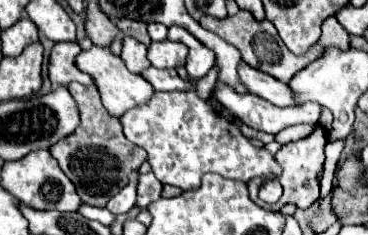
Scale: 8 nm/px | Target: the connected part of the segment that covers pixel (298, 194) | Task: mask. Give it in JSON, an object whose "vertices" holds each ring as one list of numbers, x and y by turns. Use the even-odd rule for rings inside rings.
{"vertices":[[315,127,315,131,309,135,309,137,305,137,305,139,301,139,301,141,295,141,295,143,287,143,287,145,283,145,279,151,277,151,277,155,275,155,275,159,281,163,281,167,283,167,283,173,281,173,281,177,279,177,279,183,283,185,283,195,281,195,281,199,277,201,277,203,273,203,273,205,269,205,269,203,263,203,261,199,259,199,259,187,261,187,261,181,259,179,253,179,253,181,249,181,249,195,251,195,251,199,253,201,257,201,257,205,263,205,265,209,269,209,269,211,279,211,285,203,293,203,293,205,297,205,299,209,307,209,307,207,311,207,317,199,319,199,319,181,317,181,317,173,323,169,323,147,325,147,325,143,327,143,327,139,325,139,325,129,323,127]]}

